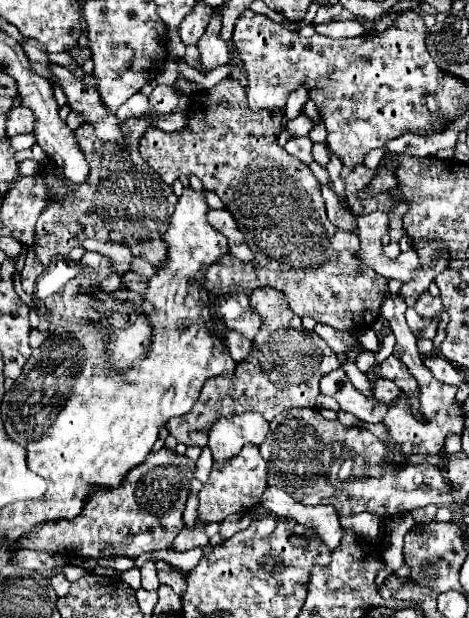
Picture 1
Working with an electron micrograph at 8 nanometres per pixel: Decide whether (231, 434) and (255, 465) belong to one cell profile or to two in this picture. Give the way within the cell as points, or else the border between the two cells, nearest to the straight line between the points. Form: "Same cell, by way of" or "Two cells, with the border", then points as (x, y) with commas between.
Two cells, with the border (214, 462), (223, 463), (224, 461), (231, 460), (232, 457), (235, 457), (244, 448), (244, 445), (256, 444), (257, 446), (259, 446)

